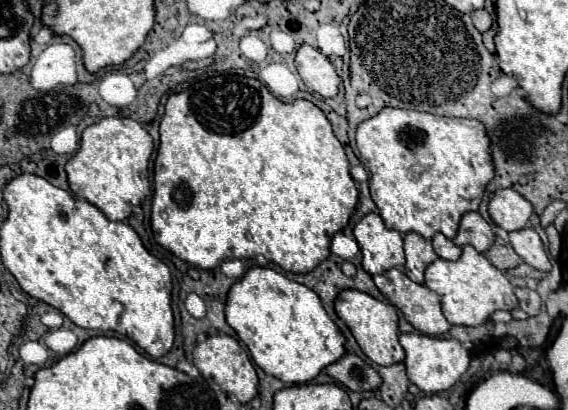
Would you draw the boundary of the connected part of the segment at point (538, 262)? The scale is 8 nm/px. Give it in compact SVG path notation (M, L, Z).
M521 228L509 234L509 242L513 246L513 250L533 268L541 270L541 272L549 272L551 270L551 262L545 254L543 242L539 238L539 234L533 228Z

